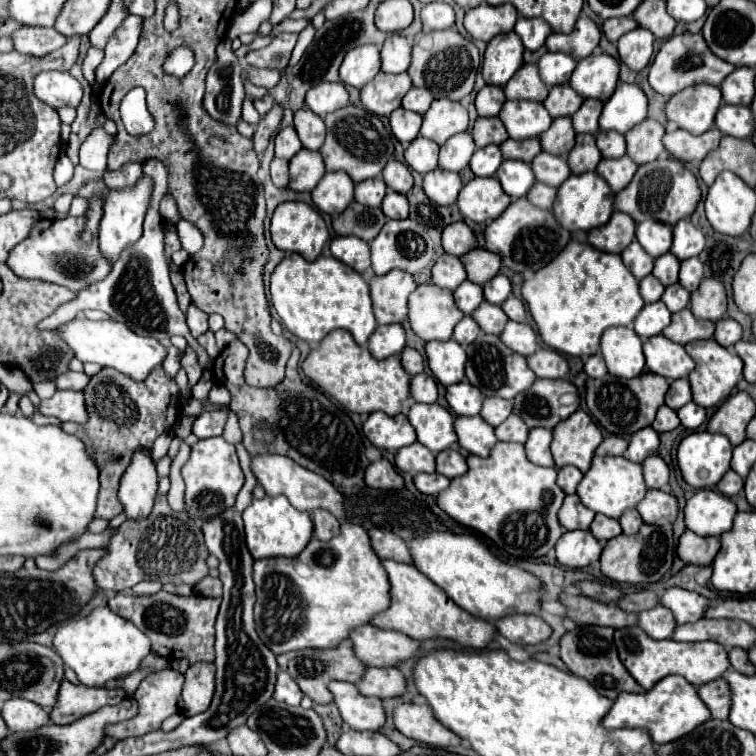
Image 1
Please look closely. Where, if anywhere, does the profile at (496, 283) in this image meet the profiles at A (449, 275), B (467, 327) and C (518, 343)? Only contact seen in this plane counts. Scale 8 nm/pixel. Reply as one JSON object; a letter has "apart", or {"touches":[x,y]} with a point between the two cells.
{"A":"apart","B":"apart","C":"apart"}

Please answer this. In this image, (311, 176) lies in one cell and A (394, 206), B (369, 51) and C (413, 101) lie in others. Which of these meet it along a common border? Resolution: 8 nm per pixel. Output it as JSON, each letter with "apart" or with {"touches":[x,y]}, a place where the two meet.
{"A":"apart","B":"apart","C":"apart"}

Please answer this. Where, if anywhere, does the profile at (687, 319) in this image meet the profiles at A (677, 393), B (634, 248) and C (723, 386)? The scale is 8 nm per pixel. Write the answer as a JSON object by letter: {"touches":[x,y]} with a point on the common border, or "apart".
{"A":"apart","B":"apart","C":{"touches":[698,339]}}

